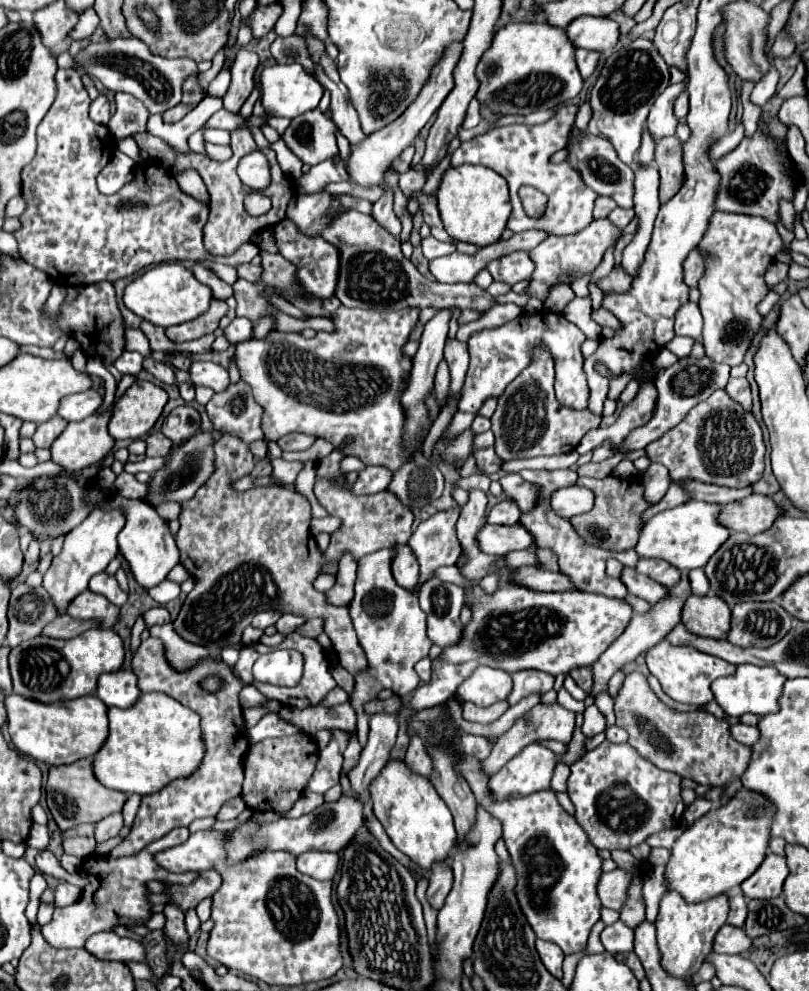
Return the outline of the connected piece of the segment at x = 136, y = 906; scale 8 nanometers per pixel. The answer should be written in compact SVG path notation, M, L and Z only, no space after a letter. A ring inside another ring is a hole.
M180 827L180 829L172 829L172 833L164 835L160 841L154 841L152 845L144 847L140 853L130 855L130 857L120 857L120 859L106 859L100 855L88 857L80 871L88 879L90 885L84 887L78 903L68 905L68 907L54 907L54 917L52 917L50 925L44 925L41 928L41 933L48 941L48 945L52 945L52 947L84 947L86 939L98 931L110 931L114 925L134 927L134 925L140 925L142 921L146 921L150 917L150 903L146 901L146 887L144 887L146 881L156 879L156 881L188 885L190 881L196 879L196 873L172 875L154 861L154 855L158 851L164 851L164 849L184 843L188 839L188 835L190 835L188 829Z

